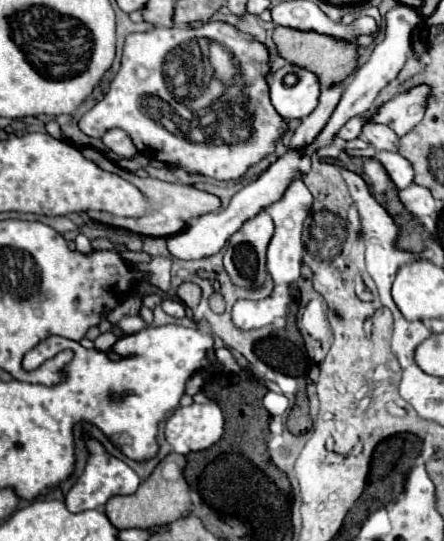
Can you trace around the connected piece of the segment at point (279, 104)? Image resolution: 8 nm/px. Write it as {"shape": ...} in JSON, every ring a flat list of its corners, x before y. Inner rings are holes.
{"shape":[[284,64,268,80,268,84,270,84,272,106,284,120,292,120,292,118,302,120,318,104,318,88,320,88,318,78,312,72,302,70,294,64],[288,74,292,74,296,78,296,82,292,86,288,86,284,80]]}

